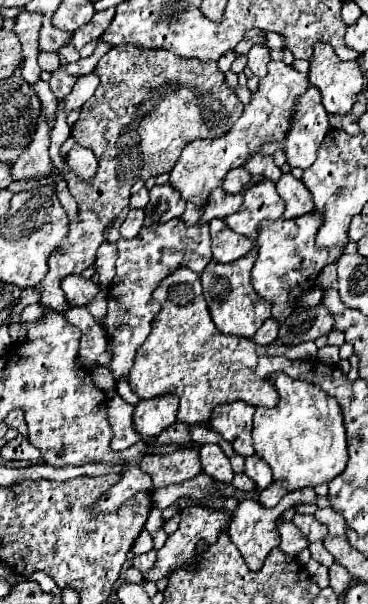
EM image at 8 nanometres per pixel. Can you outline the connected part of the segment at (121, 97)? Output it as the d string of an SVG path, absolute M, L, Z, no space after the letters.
M116 46L104 54L96 66L100 76L98 90L82 106L78 122L72 126L72 136L84 148L90 148L98 158L98 172L90 184L82 184L76 174L68 174L66 182L72 196L78 202L78 220L70 222L68 236L60 242L48 258L48 276L36 286L40 292L40 302L52 310L64 314L68 302L62 298L60 280L68 274L80 274L86 268L94 266L96 250L104 242L104 230L108 224L128 206L130 188L138 178L160 176L174 168L178 154L184 146L196 138L218 138L230 130L230 126L240 118L244 104L224 82L224 74L218 68L218 62L198 62L196 58L182 58L166 50L148 50L138 46Z

